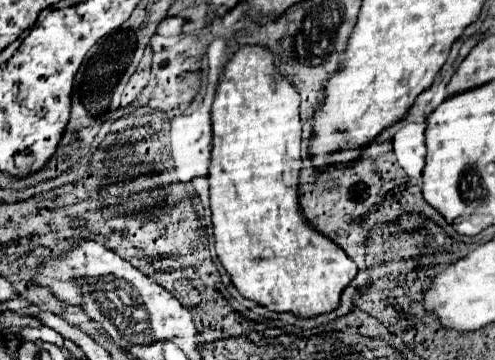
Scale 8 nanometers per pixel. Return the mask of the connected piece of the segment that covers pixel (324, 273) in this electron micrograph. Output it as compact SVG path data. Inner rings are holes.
M241 46L233 58L225 64L223 76L215 88L215 98L211 106L211 126L213 126L213 150L211 150L211 166L209 166L209 196L211 196L211 212L213 212L213 232L215 232L215 250L229 272L235 288L241 292L241 296L255 300L257 304L267 306L273 312L293 312L297 316L317 316L323 312L331 312L339 306L339 298L343 288L355 278L357 266L355 262L345 254L343 248L339 248L331 238L315 230L303 216L301 204L299 204L299 172L301 172L301 120L299 120L299 92L297 88L285 80L285 76L277 70L273 62L273 52L265 50L265 46Z

